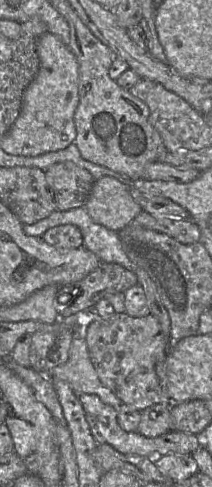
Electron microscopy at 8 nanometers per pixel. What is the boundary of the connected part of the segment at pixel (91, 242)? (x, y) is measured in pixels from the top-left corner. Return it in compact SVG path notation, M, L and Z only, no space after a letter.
M85 205L69 211L56 210L33 225L23 225L23 231L31 237L42 237L48 229L65 224L79 228L83 237L83 247L92 251L102 263L116 263L135 272L137 266L126 254L118 232L96 223Z

